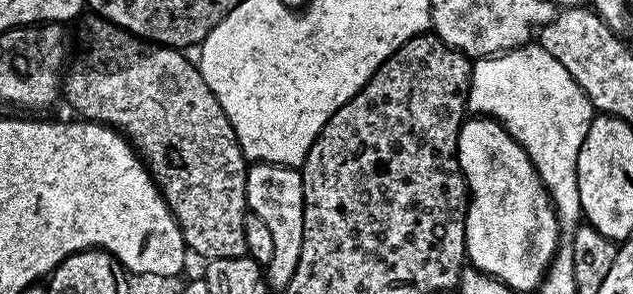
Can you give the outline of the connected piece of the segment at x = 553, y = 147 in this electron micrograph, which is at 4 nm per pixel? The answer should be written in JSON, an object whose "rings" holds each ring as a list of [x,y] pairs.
{"rings":[[[541,45],[516,47],[513,51],[503,51],[496,55],[488,55],[485,59],[475,59],[470,68],[470,91],[466,94],[466,106],[475,116],[495,119],[530,154],[532,165],[538,171],[538,176],[546,186],[546,192],[550,194],[550,200],[554,202],[554,211],[558,215],[561,230],[566,233],[573,233],[584,219],[582,206],[580,205],[580,189],[578,188],[578,154],[580,153],[580,145],[584,145],[584,137],[588,137],[590,122],[596,118],[596,112],[592,104],[590,104],[590,99],[584,93],[584,89],[580,89],[580,85],[576,85],[572,73],[568,73],[568,69],[564,69],[564,65],[560,65],[560,61],[556,61],[556,57],[552,57],[552,53],[548,53]]]}

